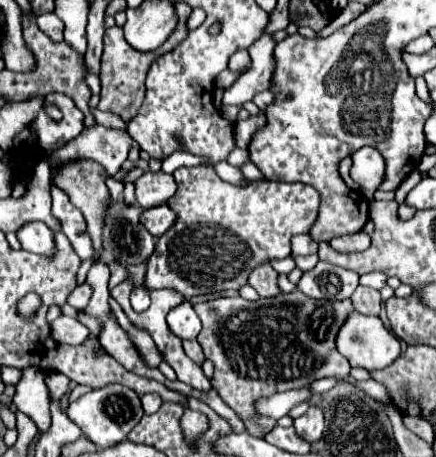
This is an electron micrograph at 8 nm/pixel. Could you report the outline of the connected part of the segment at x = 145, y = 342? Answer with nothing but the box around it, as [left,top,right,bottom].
[109,298,163,367]

